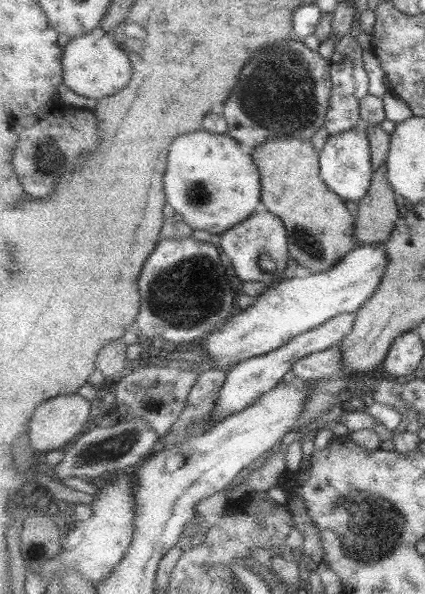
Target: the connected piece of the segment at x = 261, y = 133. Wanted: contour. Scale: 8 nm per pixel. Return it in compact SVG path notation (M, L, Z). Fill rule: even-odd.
M302 39L278 41L277 44L267 44L262 53L256 53L250 59L250 65L242 71L242 81L238 81L234 89L234 97L226 101L222 114L229 123L229 131L237 139L247 154L251 156L257 147L264 145L270 139L302 138L310 139L320 127L325 127L330 94L333 93L333 82L330 77L330 61L325 61L318 51L312 51Z

